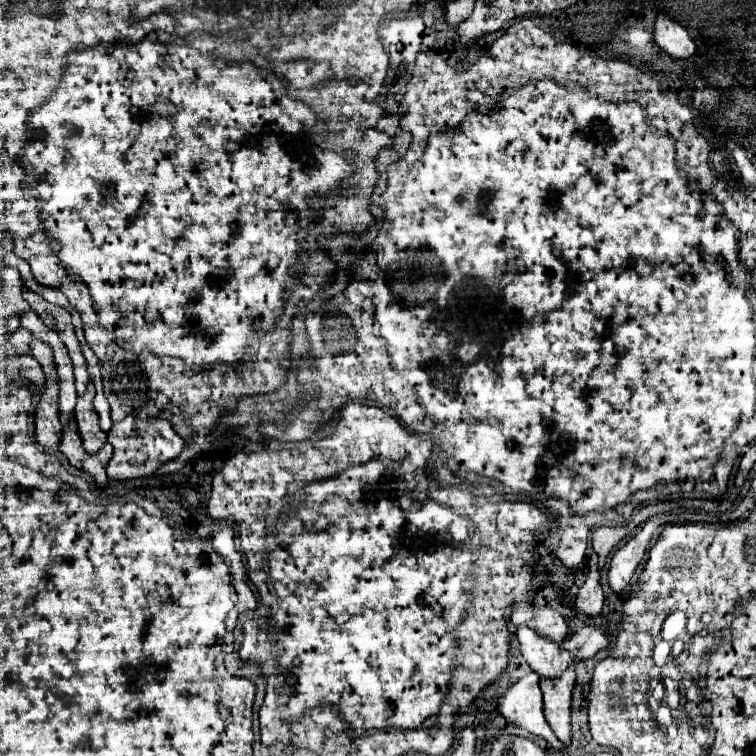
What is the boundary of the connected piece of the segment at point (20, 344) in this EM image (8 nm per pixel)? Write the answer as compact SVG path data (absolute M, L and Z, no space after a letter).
M19 327L17 331L9 333L9 341L15 347L15 353L27 353L27 343L31 341L31 333L23 327Z

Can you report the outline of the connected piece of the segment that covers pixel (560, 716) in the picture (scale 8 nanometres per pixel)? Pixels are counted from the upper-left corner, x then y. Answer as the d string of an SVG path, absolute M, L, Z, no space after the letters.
M569 667L557 679L541 677L539 685L541 685L541 691L543 691L545 719L551 725L557 739L561 743L569 745L569 739L571 739L569 707L571 707L571 691L573 691L573 685L575 685L575 671Z

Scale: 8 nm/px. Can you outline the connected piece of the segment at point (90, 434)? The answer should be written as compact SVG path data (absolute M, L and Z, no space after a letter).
M89 381L87 391L83 395L79 395L77 407L75 407L79 435L83 439L83 447L89 453L97 453L101 449L101 445L107 441L107 433L99 427L99 415L93 409L93 397L95 397L95 387Z

